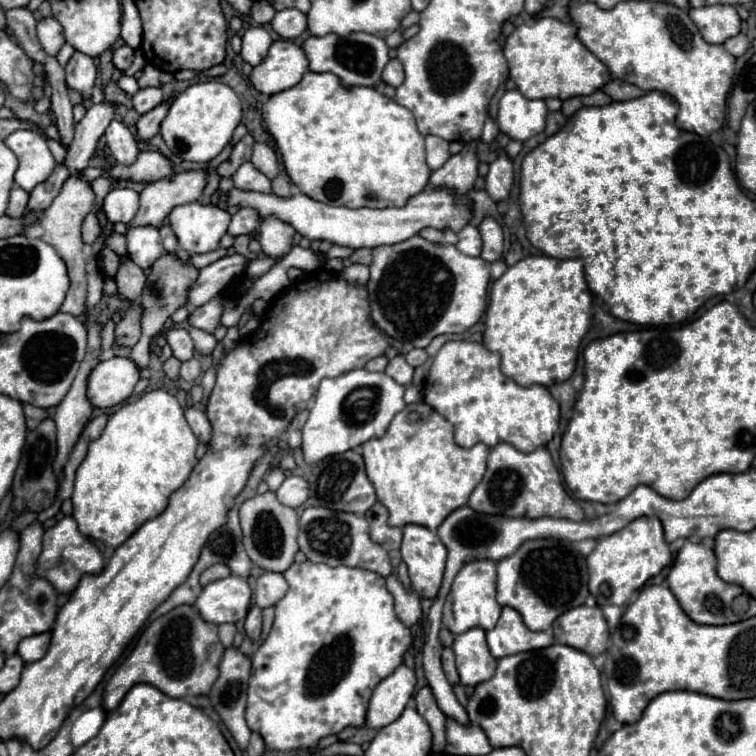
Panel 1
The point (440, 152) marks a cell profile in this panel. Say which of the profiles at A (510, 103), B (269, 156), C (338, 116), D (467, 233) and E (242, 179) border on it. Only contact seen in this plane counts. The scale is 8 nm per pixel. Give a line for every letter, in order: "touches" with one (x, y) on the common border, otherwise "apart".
A: apart
B: apart
C: touches (425, 156)
D: apart
E: apart

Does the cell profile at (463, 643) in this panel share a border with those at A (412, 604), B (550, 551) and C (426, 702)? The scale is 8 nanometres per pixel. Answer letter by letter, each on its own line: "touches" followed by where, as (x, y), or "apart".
A: apart
B: apart
C: apart

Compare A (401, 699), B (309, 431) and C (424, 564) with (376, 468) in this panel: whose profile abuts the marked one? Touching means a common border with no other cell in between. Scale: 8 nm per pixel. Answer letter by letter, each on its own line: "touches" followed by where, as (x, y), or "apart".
A: apart
B: touches (387, 426)
C: touches (421, 525)

